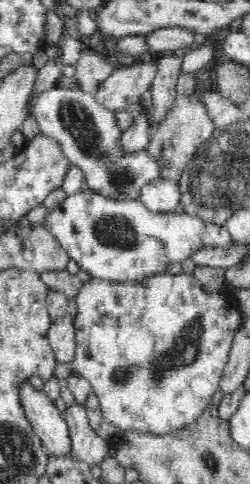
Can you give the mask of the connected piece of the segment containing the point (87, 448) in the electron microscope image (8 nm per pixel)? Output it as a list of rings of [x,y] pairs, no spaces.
[[[73,403],[62,413],[68,426],[71,450],[91,467],[110,455],[112,442],[104,440],[94,427],[90,426],[86,409]]]

